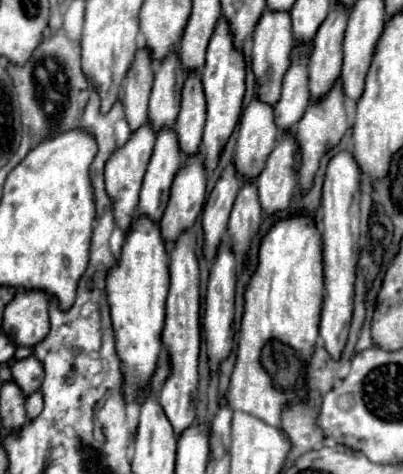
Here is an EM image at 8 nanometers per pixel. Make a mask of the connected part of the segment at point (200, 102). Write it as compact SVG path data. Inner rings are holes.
M190 73L182 91L182 109L174 125L180 151L184 151L186 155L198 153L204 121L206 121L206 99L202 81L198 73Z

